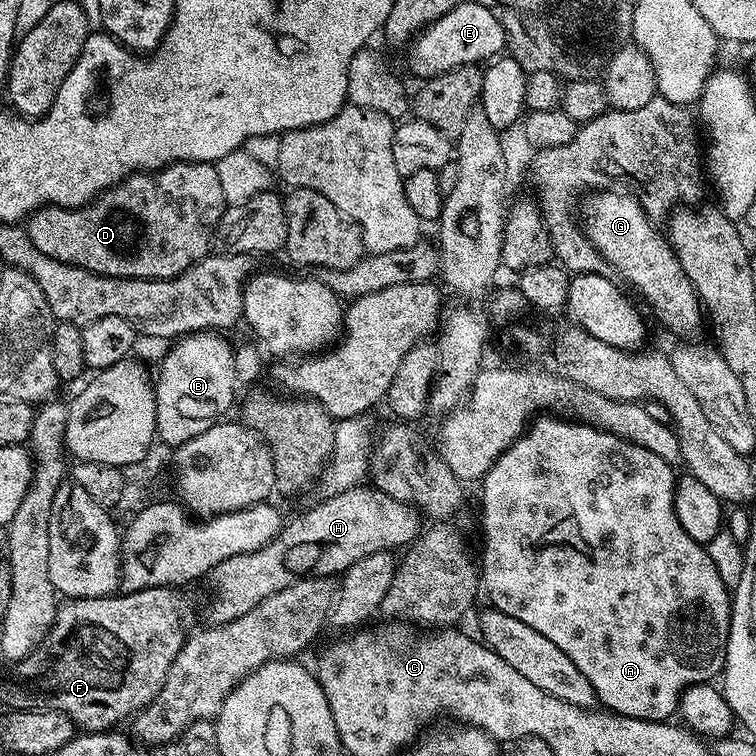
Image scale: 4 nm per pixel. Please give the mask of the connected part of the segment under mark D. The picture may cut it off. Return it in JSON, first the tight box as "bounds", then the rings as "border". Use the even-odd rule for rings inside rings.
{"bounds":[26,162,226,280],"border":[[[173,162],[159,170],[153,170],[147,174],[137,174],[120,181],[119,184],[114,185],[113,188],[107,188],[92,203],[86,204],[82,208],[57,208],[55,206],[38,208],[31,216],[27,217],[26,227],[28,237],[32,239],[32,245],[38,250],[42,250],[42,254],[46,254],[63,264],[73,264],[103,276],[117,276],[118,278],[130,278],[131,280],[165,280],[182,274],[191,264],[196,264],[203,256],[209,255],[208,243],[210,245],[213,243],[216,223],[222,218],[225,207],[226,203],[215,163]]]}

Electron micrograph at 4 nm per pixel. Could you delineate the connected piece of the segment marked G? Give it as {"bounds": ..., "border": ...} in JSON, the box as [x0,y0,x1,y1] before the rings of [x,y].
{"bounds":[579,191,706,338],"border":[[[623,191],[596,192],[586,197],[579,212],[582,231],[602,254],[605,265],[613,264],[645,296],[657,318],[670,331],[677,332],[680,338],[691,337],[688,335],[698,331],[700,323],[706,320],[700,295],[690,278],[686,278],[686,270],[682,270],[667,235],[652,225],[653,217],[644,213],[639,199],[631,191]]]}

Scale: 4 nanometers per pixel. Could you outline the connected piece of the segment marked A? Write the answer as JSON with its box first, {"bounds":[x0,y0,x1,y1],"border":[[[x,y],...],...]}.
{"bounds":[479,414,732,721],"border":[[[544,414],[539,418],[533,419],[528,427],[524,429],[523,434],[496,459],[494,466],[490,466],[490,470],[483,476],[482,483],[479,485],[479,487],[481,486],[480,508],[484,511],[482,588],[483,591],[484,588],[488,591],[487,603],[491,607],[497,608],[502,614],[510,614],[510,618],[518,618],[518,622],[526,622],[526,626],[534,626],[534,630],[538,630],[538,634],[546,634],[546,638],[550,638],[550,642],[554,642],[554,646],[558,646],[558,650],[562,650],[562,654],[566,654],[566,658],[570,658],[570,662],[574,662],[574,666],[578,666],[578,670],[582,670],[582,674],[586,676],[586,682],[590,682],[590,686],[596,691],[597,701],[600,701],[607,708],[607,711],[615,712],[618,716],[629,716],[630,718],[638,718],[639,720],[671,721],[677,715],[680,706],[680,695],[691,684],[702,684],[711,681],[723,673],[724,659],[726,658],[726,642],[728,641],[728,631],[730,630],[730,618],[732,617],[732,598],[729,585],[722,582],[722,578],[718,574],[714,562],[710,562],[707,547],[694,542],[694,538],[690,538],[690,534],[686,534],[686,530],[682,530],[682,522],[678,522],[676,511],[674,510],[674,494],[676,493],[678,476],[677,473],[672,473],[675,472],[673,465],[667,464],[665,460],[658,458],[658,454],[646,450],[640,444],[632,443],[631,439],[623,436],[615,436],[612,432],[603,432],[600,428],[595,428],[587,422],[577,422],[575,419],[572,419],[573,421],[559,420],[556,416],[559,415]]]}

